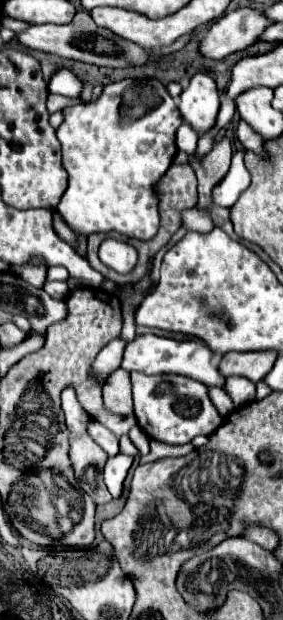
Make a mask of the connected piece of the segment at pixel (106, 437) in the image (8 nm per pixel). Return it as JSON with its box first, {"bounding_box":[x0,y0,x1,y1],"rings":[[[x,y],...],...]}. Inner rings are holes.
{"bounding_box":[88,421,118,455],"rings":[[[92,421],[92,423],[88,425],[88,433],[96,439],[96,443],[98,443],[108,455],[116,455],[116,453],[118,453],[118,437],[116,437],[110,429],[106,429],[104,425],[100,425],[98,421]]]}

